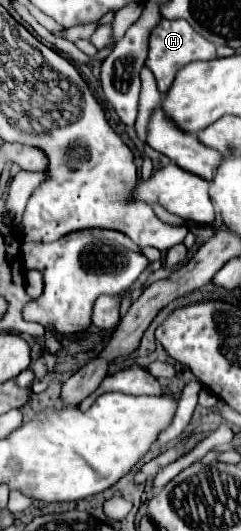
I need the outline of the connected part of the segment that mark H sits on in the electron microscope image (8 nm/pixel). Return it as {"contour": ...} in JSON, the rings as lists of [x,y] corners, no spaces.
{"contour":[[[162,19],[155,30],[151,32],[149,38],[149,56],[145,66],[155,74],[157,78],[157,86],[159,92],[165,94],[169,90],[169,86],[173,84],[177,72],[187,66],[189,62],[197,62],[197,60],[213,60],[217,58],[215,54],[215,44],[211,44],[209,40],[205,40],[203,36],[199,36],[185,20],[167,20]]]}

